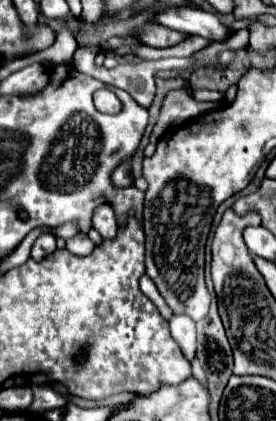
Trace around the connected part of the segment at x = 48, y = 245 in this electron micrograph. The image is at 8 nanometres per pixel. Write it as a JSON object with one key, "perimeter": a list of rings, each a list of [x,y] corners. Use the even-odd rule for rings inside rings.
{"perimeter":[[[40,235],[40,237],[34,241],[34,245],[32,245],[30,257],[32,257],[34,261],[40,261],[42,257],[50,255],[54,249],[56,249],[56,239],[54,239],[52,235]]]}

